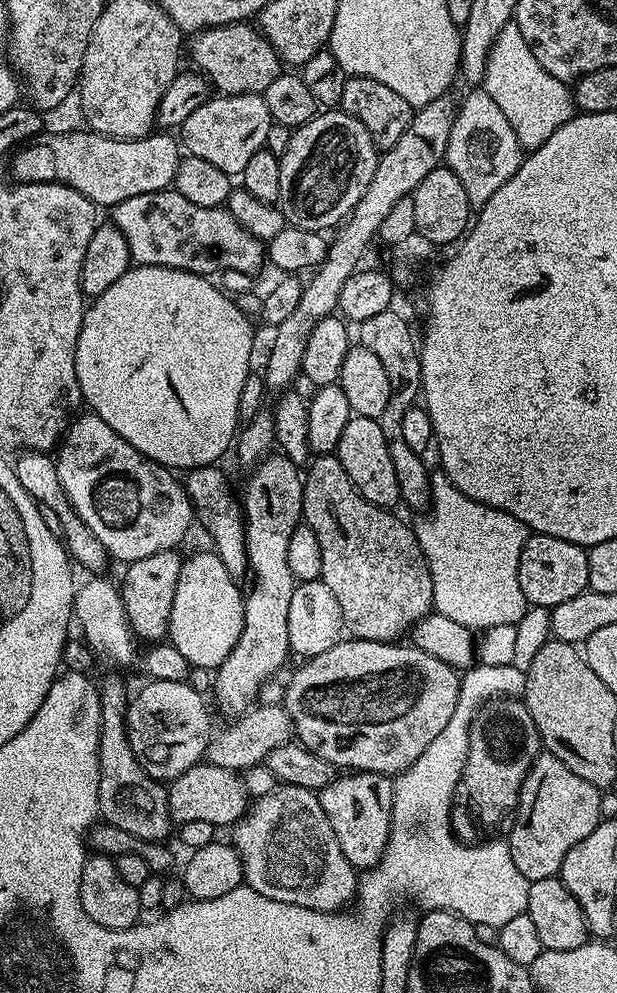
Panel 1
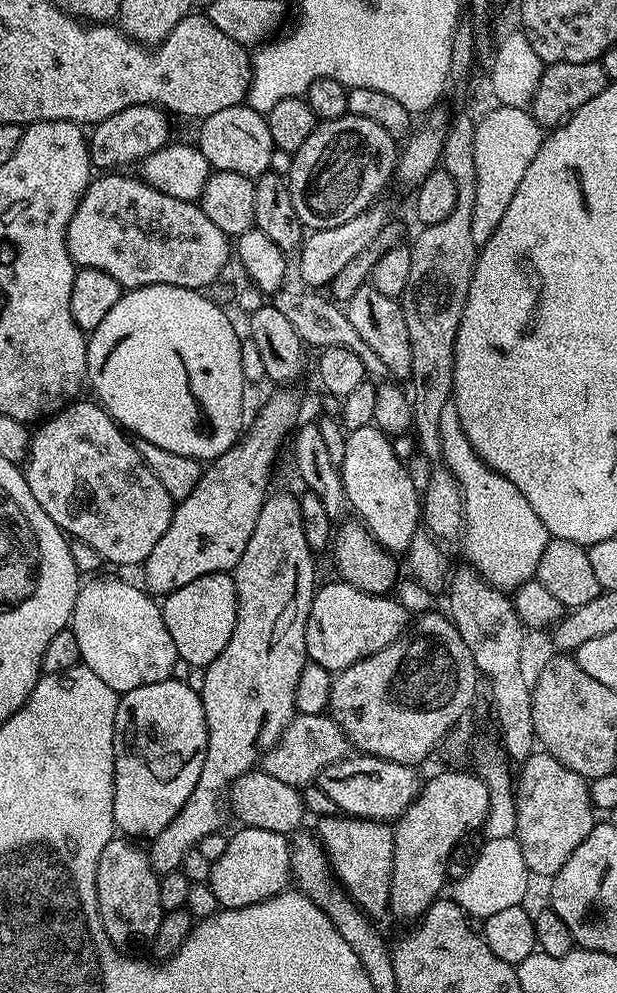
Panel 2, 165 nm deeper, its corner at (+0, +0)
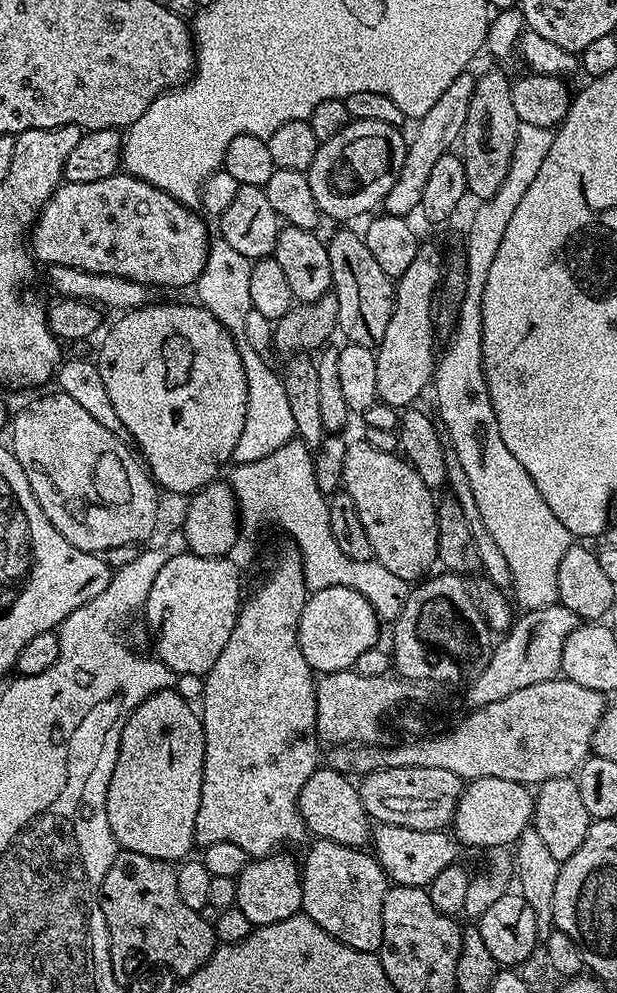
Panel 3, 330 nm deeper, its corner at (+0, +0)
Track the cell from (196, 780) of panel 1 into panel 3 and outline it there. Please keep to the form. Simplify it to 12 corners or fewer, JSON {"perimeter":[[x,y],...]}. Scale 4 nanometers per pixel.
{"perimeter":[[317,767],[298,807],[313,837],[363,849],[370,817],[345,773]]}

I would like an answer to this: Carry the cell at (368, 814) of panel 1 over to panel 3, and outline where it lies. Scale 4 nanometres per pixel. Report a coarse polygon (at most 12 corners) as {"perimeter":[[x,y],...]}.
{"perimeter":[[311,841],[302,912],[379,953],[390,881],[371,851]]}

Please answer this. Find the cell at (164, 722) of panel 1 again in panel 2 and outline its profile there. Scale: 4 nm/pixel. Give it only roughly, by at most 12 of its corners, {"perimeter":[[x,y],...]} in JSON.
{"perimeter":[[195,687],[121,695],[114,822],[166,830],[207,749]]}

